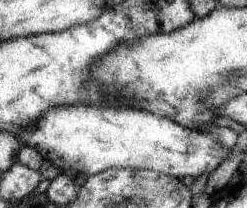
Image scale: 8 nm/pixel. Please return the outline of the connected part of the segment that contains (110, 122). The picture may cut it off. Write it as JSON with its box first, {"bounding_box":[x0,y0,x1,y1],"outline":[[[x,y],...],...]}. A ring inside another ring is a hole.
{"bounding_box":[16,104,231,188],"outline":[[[92,104],[50,108],[46,114],[40,116],[40,120],[24,128],[16,138],[21,146],[34,148],[43,160],[60,169],[61,173],[72,179],[78,188],[84,185],[88,177],[104,172],[108,168],[148,169],[180,180],[185,176],[196,179],[200,174],[210,174],[216,170],[221,162],[229,158],[231,152],[214,134],[185,128],[170,118],[158,117],[146,110],[135,108],[116,110],[109,106],[92,106]]]}

